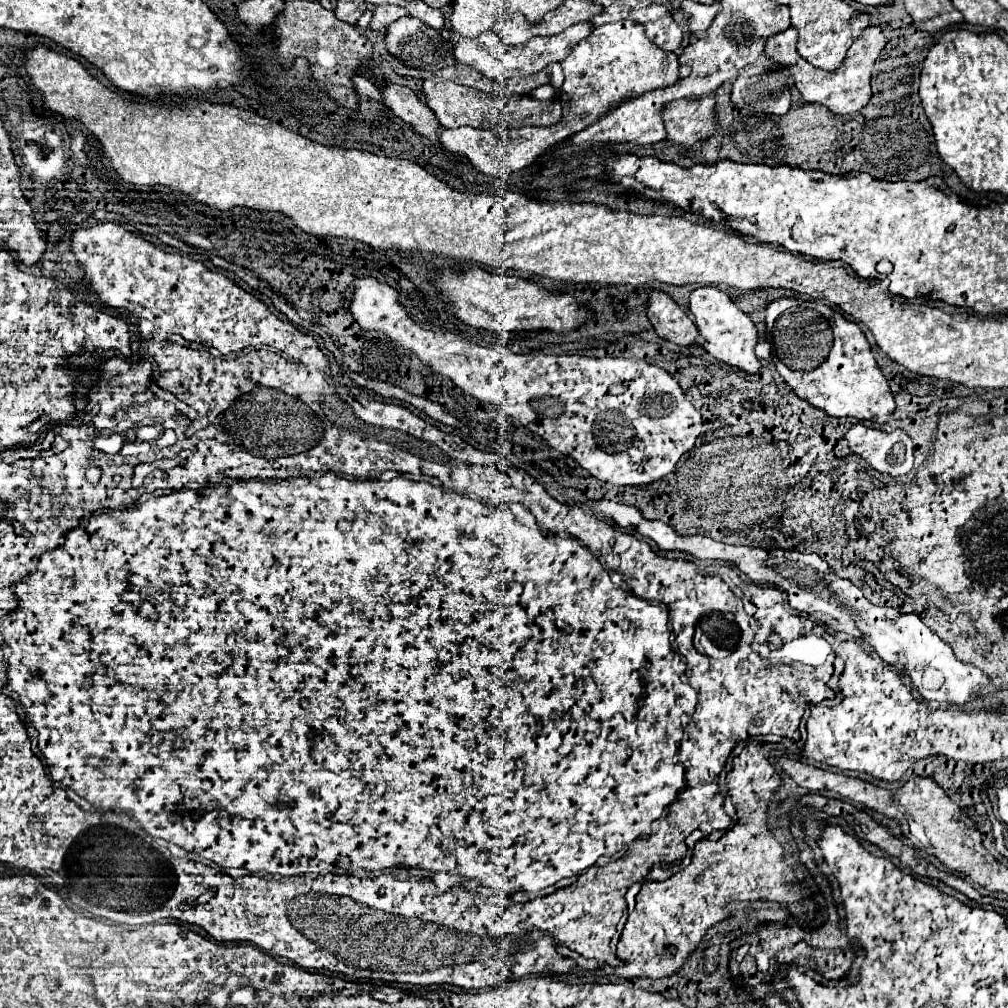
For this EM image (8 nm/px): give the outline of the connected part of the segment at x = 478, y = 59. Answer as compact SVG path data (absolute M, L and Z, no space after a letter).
M584 21L584 23L576 23L572 27L568 27L564 33L560 35L552 35L552 37L534 37L522 45L504 45L504 41L500 41L500 37L492 31L488 33L482 33L480 37L476 39L460 39L456 43L456 49L454 49L454 55L460 63L476 69L478 73L482 73L484 77L488 79L494 79L494 81L506 81L510 77L526 77L526 75L532 75L532 73L538 73L542 71L546 65L550 63L560 63L564 61L564 57L568 57L568 53L582 41L586 39L590 33L592 33L594 25L590 21Z

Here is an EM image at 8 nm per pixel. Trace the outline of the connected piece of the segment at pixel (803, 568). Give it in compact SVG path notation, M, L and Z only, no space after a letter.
M564 489L564 495L568 499L588 503L594 511L598 511L604 517L614 519L618 527L630 529L640 533L642 537L650 537L656 541L656 545L662 551L682 551L696 559L710 559L710 561L728 561L736 565L742 573L746 573L754 583L772 583L782 591L788 591L790 595L790 607L812 613L812 615L828 615L828 627L836 631L844 631L852 637L866 639L874 651L886 661L896 665L900 671L910 675L914 689L922 695L922 699L930 703L948 703L950 707L966 709L970 705L972 693L978 695L978 691L986 691L990 687L988 677L968 663L962 663L954 657L950 645L946 645L936 633L932 633L918 615L910 613L904 615L892 607L876 607L872 605L862 591L852 585L846 579L840 579L826 561L822 561L816 553L798 553L798 551L764 551L754 547L738 547L738 545L726 545L716 543L710 537L694 535L694 537L680 537L674 533L674 529L662 521L648 521L642 517L642 513L636 507L612 503L612 501L588 501L580 491L576 489Z

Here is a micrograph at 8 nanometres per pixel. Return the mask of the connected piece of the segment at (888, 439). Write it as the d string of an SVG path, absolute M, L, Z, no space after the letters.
M858 423L844 435L844 439L850 451L860 455L878 473L902 477L912 471L914 449L910 437L902 429L886 433Z

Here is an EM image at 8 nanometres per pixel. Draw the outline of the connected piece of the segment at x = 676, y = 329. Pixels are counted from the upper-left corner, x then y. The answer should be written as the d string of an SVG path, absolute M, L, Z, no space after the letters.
M652 291L650 293L650 303L648 303L648 319L658 333L658 337L672 341L680 347L696 345L698 329L694 321L688 319L688 315L672 301L662 291Z

